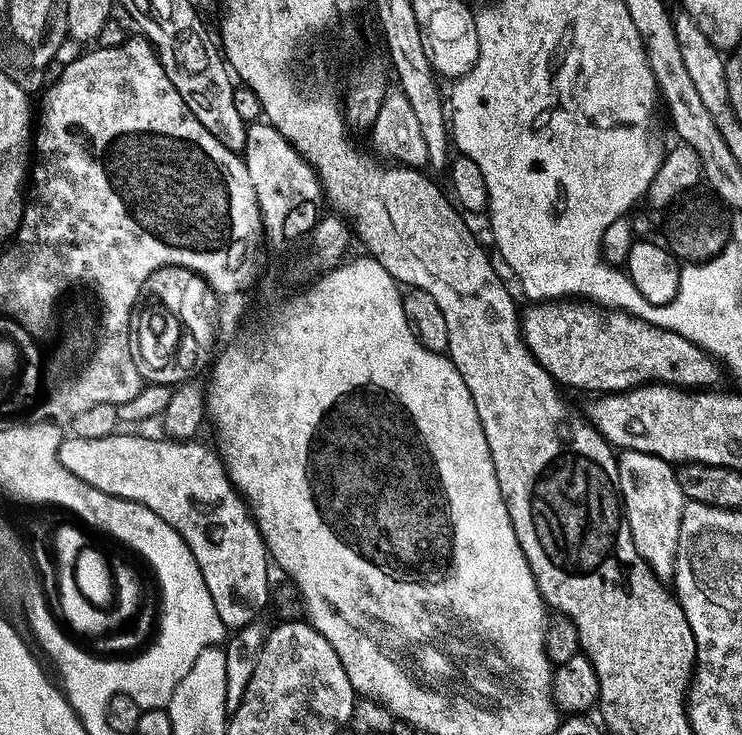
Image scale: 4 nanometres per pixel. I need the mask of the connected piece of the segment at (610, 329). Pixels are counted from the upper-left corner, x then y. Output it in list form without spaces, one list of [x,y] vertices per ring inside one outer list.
[[[576,298],[536,302],[528,307],[532,308],[523,309],[522,312],[522,331],[526,346],[534,354],[536,361],[556,379],[557,385],[565,389],[581,388],[584,392],[611,394],[626,392],[629,388],[638,388],[646,383],[670,384],[674,388],[685,390],[712,390],[719,385],[716,383],[720,380],[720,372],[722,373],[720,361],[704,348],[690,342],[690,338],[682,338],[682,334],[676,334],[670,329],[660,329],[628,312],[609,310]]]

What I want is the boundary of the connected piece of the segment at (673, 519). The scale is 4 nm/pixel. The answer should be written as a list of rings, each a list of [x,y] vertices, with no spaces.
[[[623,449],[617,455],[616,469],[619,480],[617,491],[620,493],[624,517],[630,526],[635,549],[656,577],[662,582],[671,581],[676,569],[682,509],[686,503],[675,467],[656,455]]]

